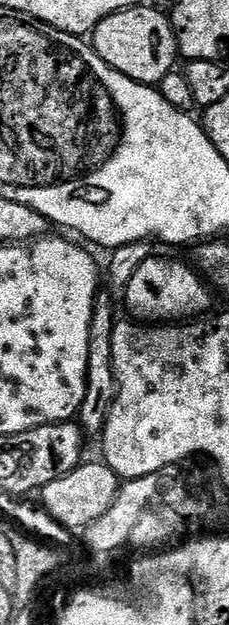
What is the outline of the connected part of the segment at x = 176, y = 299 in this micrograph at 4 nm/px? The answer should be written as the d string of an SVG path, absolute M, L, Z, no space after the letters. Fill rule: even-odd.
M157 258L143 262L140 270L132 274L132 282L128 282L124 293L126 308L131 312L127 313L138 322L186 322L209 313L211 289L201 275L187 264Z

